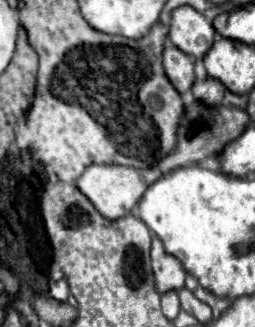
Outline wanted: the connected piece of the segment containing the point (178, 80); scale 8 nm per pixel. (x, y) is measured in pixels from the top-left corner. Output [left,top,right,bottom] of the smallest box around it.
[164,44,196,94]

